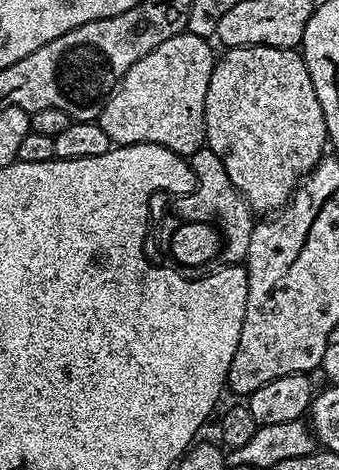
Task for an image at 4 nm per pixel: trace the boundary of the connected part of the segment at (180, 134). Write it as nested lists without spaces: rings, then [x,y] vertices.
[[[189,32],[164,40],[160,48],[152,48],[148,56],[136,60],[132,68],[118,81],[109,98],[102,103],[102,114],[96,121],[108,132],[114,146],[160,144],[172,152],[189,156],[206,146],[206,97],[208,80],[212,80],[216,53],[205,38]]]

